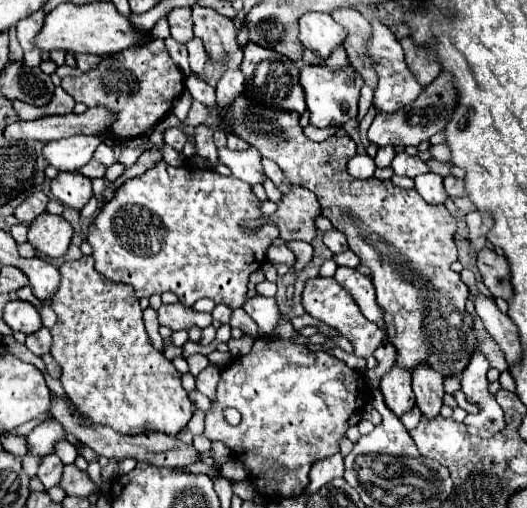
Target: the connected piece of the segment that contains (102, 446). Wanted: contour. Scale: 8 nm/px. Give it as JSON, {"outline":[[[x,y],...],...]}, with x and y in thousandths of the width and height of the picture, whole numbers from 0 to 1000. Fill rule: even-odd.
{"outline":[[[102,780],[99,787],[99,819],[129,846],[137,850],[156,874],[171,878],[175,886],[182,886],[186,898],[201,898],[201,902],[213,902],[213,906],[231,906],[239,898],[254,898],[262,909],[285,909],[285,913],[296,913],[296,917],[361,917],[368,909],[380,909],[380,890],[364,878],[364,874],[349,874],[345,866],[330,862],[330,858],[315,858],[315,854],[300,854],[300,850],[285,850],[285,854],[262,854],[262,858],[235,858],[235,854],[224,854],[216,850],[213,843],[205,839],[182,839],[175,835],[163,819],[156,815],[140,815],[125,795],[121,787],[114,787],[110,780]]]}

